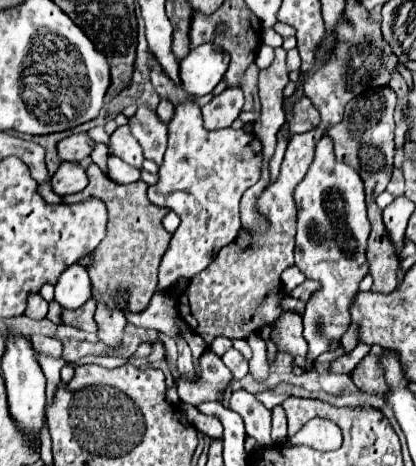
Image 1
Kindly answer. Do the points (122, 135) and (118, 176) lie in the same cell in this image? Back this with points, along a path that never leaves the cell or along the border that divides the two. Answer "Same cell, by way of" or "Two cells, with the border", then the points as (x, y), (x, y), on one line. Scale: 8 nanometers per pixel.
Two cells, with the border (111, 154), (118, 156), (119, 158), (121, 158), (122, 161), (127, 162), (127, 164), (130, 164), (131, 166), (140, 169)

